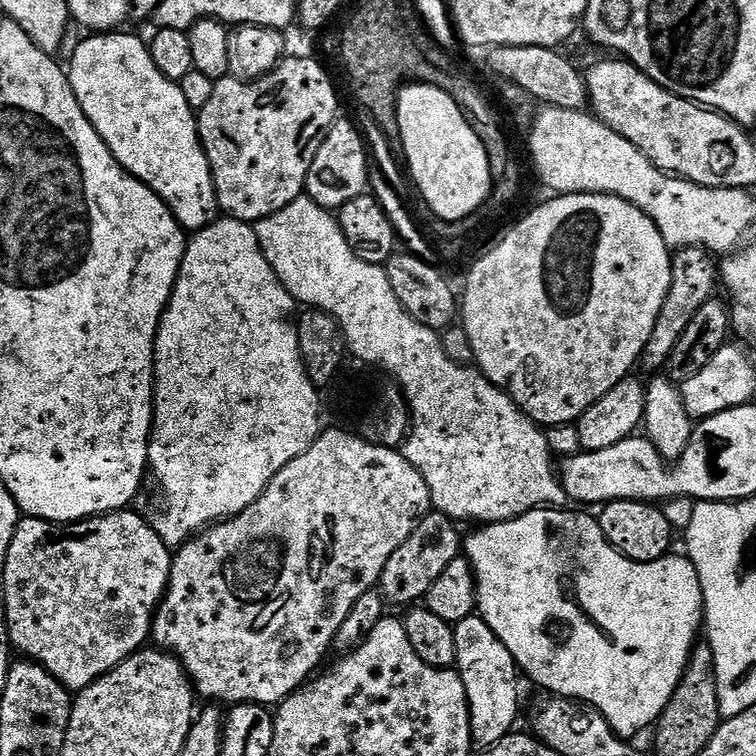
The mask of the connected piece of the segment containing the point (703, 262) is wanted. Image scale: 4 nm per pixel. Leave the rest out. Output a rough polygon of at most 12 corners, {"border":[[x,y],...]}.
{"border":[[706,248],[672,258],[666,302],[642,368],[656,374],[690,318],[713,299],[718,260]]}

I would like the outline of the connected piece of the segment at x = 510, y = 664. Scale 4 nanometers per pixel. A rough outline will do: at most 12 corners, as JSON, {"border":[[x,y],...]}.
{"border":[[479,614],[454,627],[472,742],[492,748],[520,712],[516,659]]}

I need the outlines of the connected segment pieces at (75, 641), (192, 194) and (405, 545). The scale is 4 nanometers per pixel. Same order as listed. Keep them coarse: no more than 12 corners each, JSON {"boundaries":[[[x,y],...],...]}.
{"boundaries":[[[24,516],[8,638],[69,690],[149,643],[173,549]],[[89,35],[68,81],[186,230],[218,216],[198,116],[149,45]],[[433,510],[390,554],[379,587],[412,606],[461,555],[457,521]]]}

